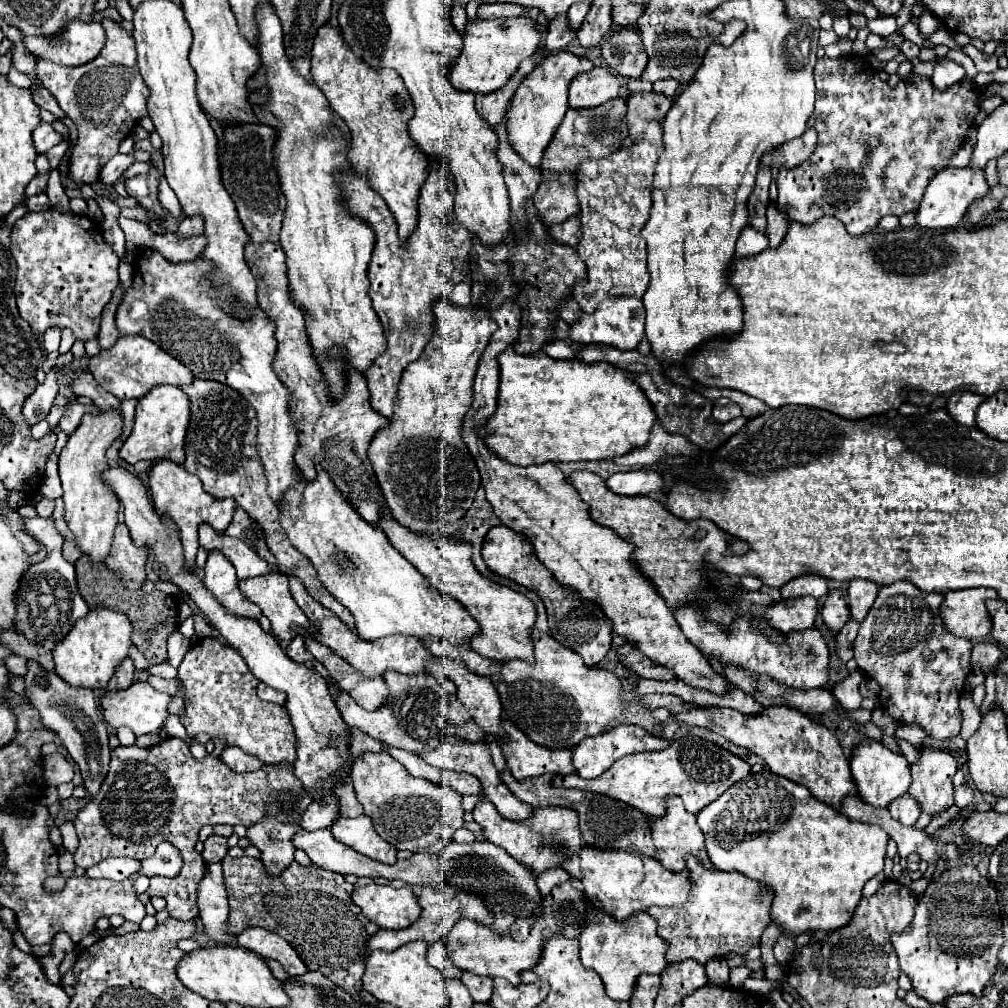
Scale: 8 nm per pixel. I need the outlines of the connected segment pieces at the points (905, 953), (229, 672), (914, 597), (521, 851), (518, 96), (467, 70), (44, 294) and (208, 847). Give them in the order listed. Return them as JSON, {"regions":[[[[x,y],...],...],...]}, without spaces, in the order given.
{"regions":[[[[970,866],[950,868],[936,882],[948,882],[948,888],[934,890],[940,894],[940,936],[932,938],[930,910],[926,904],[918,904],[908,930],[892,934],[900,968],[908,974],[916,994],[928,1002],[944,1002],[944,998],[960,992],[980,994],[996,970],[998,950],[1004,942],[996,890],[988,878]]],[[[216,638],[198,640],[178,666],[178,678],[184,682],[188,694],[186,714],[180,718],[188,736],[194,738],[196,734],[210,734],[210,738],[224,738],[226,746],[238,746],[246,754],[260,758],[264,764],[290,764],[296,760],[298,742],[288,712],[284,710],[284,706],[274,706],[258,698],[256,686],[260,684],[260,680],[252,672],[248,672],[248,664],[234,648],[222,644]]],[[[894,582],[882,586],[878,598],[864,622],[860,624],[858,636],[854,640],[854,660],[860,670],[874,678],[880,686],[880,706],[900,724],[920,724],[932,738],[946,740],[960,734],[960,712],[958,700],[966,686],[966,676],[972,670],[970,650],[972,642],[968,638],[958,638],[948,632],[940,620],[940,606],[944,602],[942,594],[922,592],[912,582]]],[[[482,800],[476,804],[472,814],[474,814],[474,820],[482,826],[484,840],[488,840],[492,844],[502,844],[502,848],[512,858],[520,858],[520,862],[524,866],[528,866],[532,870],[532,874],[536,874],[536,878],[550,868],[562,866],[564,854],[560,854],[560,852],[576,854],[582,848],[580,830],[578,830],[578,814],[576,814],[576,810],[570,810],[570,808],[558,808],[558,806],[536,808],[532,818],[522,820],[522,822],[512,822],[512,820],[500,818],[500,814],[492,806],[492,802]]],[[[560,50],[544,58],[518,86],[512,96],[512,110],[508,110],[508,138],[514,150],[532,166],[540,166],[540,158],[544,148],[550,144],[556,128],[560,126],[566,110],[568,110],[568,86],[572,78],[580,72],[588,72],[594,68],[594,62],[588,58],[580,58],[572,52]]],[[[504,18],[504,20],[468,20],[464,32],[464,48],[450,70],[450,82],[458,90],[474,94],[490,94],[506,84],[518,64],[532,56],[542,42],[542,34],[534,30],[530,18]]],[[[48,208],[44,212],[26,212],[10,232],[10,250],[16,260],[16,302],[20,316],[30,324],[34,334],[44,334],[54,326],[70,328],[76,340],[88,342],[98,336],[102,310],[112,300],[112,294],[118,284],[118,256],[106,244],[104,236],[98,230],[98,224],[88,216],[74,212],[58,212],[56,208]]],[[[212,834],[212,836],[204,842],[202,858],[204,858],[206,864],[218,862],[218,860],[222,860],[226,854],[228,854],[228,846],[226,846],[226,838],[224,838],[224,836]]]]}

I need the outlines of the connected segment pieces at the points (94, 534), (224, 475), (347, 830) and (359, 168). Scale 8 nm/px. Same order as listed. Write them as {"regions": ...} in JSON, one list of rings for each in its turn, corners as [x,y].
{"regions":[[[[102,412],[98,416],[86,416],[78,430],[68,438],[68,444],[60,452],[60,480],[64,498],[64,522],[74,534],[76,546],[82,554],[88,554],[92,562],[104,562],[110,550],[112,534],[118,524],[118,498],[100,480],[106,468],[106,450],[122,434],[122,412]]],[[[196,378],[190,386],[186,386],[182,390],[190,396],[190,404],[192,404],[192,420],[190,420],[188,434],[186,434],[184,468],[202,480],[204,490],[210,496],[214,496],[218,500],[234,498],[236,504],[242,510],[246,510],[246,514],[250,518],[254,518],[254,522],[258,522],[260,528],[264,530],[266,544],[268,544],[270,552],[276,556],[274,570],[280,574],[286,574],[286,576],[296,576],[318,604],[332,610],[354,632],[356,624],[352,622],[352,614],[336,598],[332,598],[332,594],[322,586],[312,562],[308,562],[308,558],[304,558],[304,554],[294,550],[294,546],[288,542],[288,536],[284,534],[284,530],[280,526],[280,510],[266,494],[268,480],[264,478],[264,468],[260,466],[260,458],[258,458],[258,450],[256,450],[256,424],[258,424],[258,420],[256,420],[254,408],[236,390],[232,390],[226,384],[212,382],[212,380],[198,380]]],[[[366,814],[356,816],[356,818],[340,816],[338,820],[332,822],[330,830],[336,840],[354,848],[358,854],[364,854],[364,856],[378,860],[382,864],[396,862],[396,848],[390,846],[388,842],[384,842],[376,834],[376,830],[372,826],[372,818],[368,818]]],[[[326,24],[318,30],[312,46],[312,78],[328,96],[334,112],[346,122],[352,134],[350,160],[354,170],[368,180],[370,188],[384,198],[396,218],[400,242],[406,242],[418,222],[418,190],[426,180],[428,158],[416,148],[408,136],[408,120],[412,118],[412,100],[404,82],[392,70],[372,70],[364,66],[352,50],[348,50],[342,34]]]]}

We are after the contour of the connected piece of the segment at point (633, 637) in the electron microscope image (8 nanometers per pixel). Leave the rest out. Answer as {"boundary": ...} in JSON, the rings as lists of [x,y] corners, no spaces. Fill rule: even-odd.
{"boundary":[[[482,356],[474,380],[474,404],[460,428],[460,436],[480,470],[482,488],[486,490],[486,500],[492,504],[494,514],[502,520],[504,526],[520,532],[526,540],[532,542],[536,558],[554,574],[560,584],[572,588],[580,598],[600,606],[604,616],[610,620],[612,632],[622,636],[626,642],[632,642],[644,656],[672,670],[676,678],[688,686],[708,690],[716,696],[728,696],[728,680],[714,672],[708,658],[684,638],[678,622],[674,620],[674,614],[670,608],[666,608],[664,598],[660,598],[646,578],[640,578],[640,572],[628,560],[634,552],[634,546],[618,538],[618,534],[610,528],[590,520],[588,506],[568,484],[568,478],[560,472],[560,468],[554,462],[525,468],[514,466],[500,460],[500,456],[496,456],[486,446],[486,442],[482,442],[478,428],[484,428],[496,410],[498,378],[498,358]]]}

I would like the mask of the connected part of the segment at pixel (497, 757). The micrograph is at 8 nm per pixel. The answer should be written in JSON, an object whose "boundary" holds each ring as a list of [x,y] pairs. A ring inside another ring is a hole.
{"boundary":[[[488,742],[488,748],[491,752],[492,760],[495,767],[499,767],[499,772],[506,768],[505,757],[502,748],[496,742]]]}

